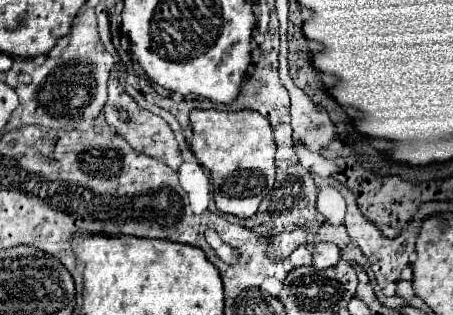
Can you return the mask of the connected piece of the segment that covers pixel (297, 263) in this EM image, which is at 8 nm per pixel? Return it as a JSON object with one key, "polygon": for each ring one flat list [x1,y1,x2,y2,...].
{"polygon":[[299,245,291,255,289,261,293,263,293,267,303,267,303,265,311,265,311,251,307,245]]}

